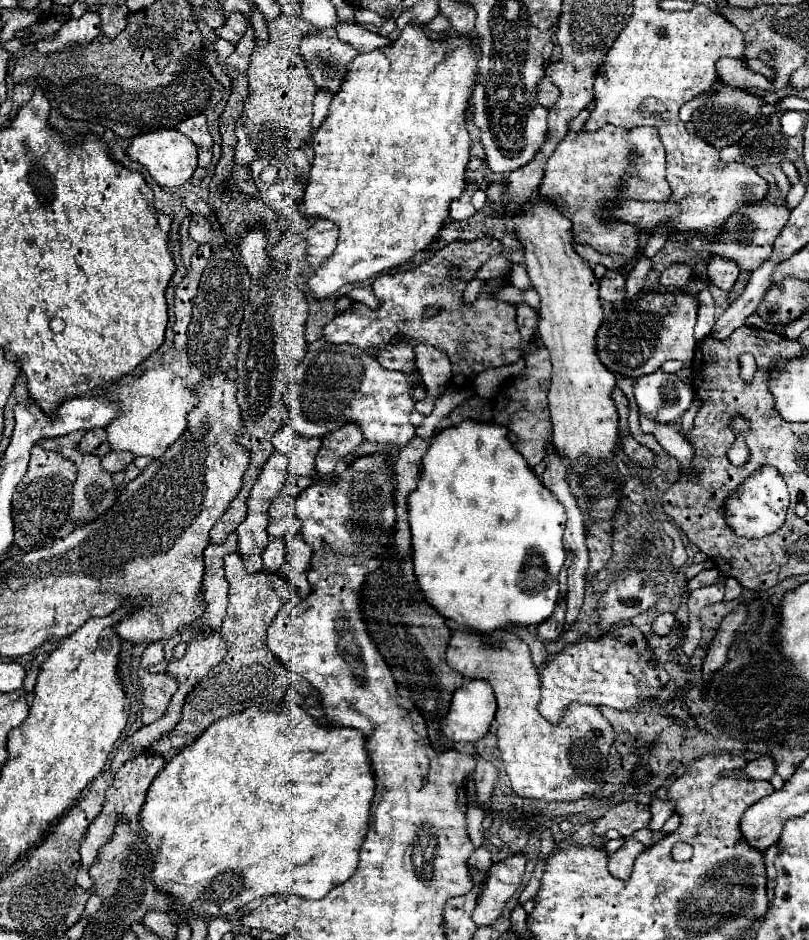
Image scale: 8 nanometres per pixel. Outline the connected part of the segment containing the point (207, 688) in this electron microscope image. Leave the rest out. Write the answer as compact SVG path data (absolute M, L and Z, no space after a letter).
M239 553L225 557L225 577L229 581L229 605L221 631L227 639L227 655L215 667L215 671L211 671L211 675L207 675L203 683L197 683L195 691L187 695L181 721L167 735L163 735L163 739L159 739L155 747L151 747L159 755L165 755L165 751L179 749L197 739L213 721L221 717L229 717L251 705L293 701L295 695L307 697L313 693L311 685L305 683L303 677L287 671L283 663L279 663L279 659L275 659L275 655L271 655L271 651L267 649L267 627L271 625L271 619L275 619L279 609L295 597L295 589L279 573L247 573Z

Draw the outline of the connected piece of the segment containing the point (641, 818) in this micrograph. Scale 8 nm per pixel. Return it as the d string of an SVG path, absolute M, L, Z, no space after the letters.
M623 801L607 811L595 821L595 835L605 835L607 829L617 829L621 837L629 837L633 831L647 827L651 821L651 811L647 805L637 805L637 801Z

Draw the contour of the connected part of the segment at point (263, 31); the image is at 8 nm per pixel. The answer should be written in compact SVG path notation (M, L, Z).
M254 3L254 10L249 13L249 19L251 19L251 25L255 29L255 41L263 39L263 43L267 43L267 21L265 21L263 13L259 11L257 3Z

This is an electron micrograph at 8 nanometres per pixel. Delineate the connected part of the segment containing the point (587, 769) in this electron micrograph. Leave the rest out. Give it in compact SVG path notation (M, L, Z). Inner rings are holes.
M499 629L487 637L473 631L455 631L447 647L447 663L451 669L459 671L465 679L483 679L493 687L497 697L497 737L501 759L505 761L505 771L511 779L511 787L519 797L535 801L575 801L593 793L603 783L603 771L607 767L607 755L613 745L613 727L603 717L603 713L593 705L571 703L567 715L559 723L547 723L537 711L539 703L539 673L531 661L531 651L527 643L511 631Z

